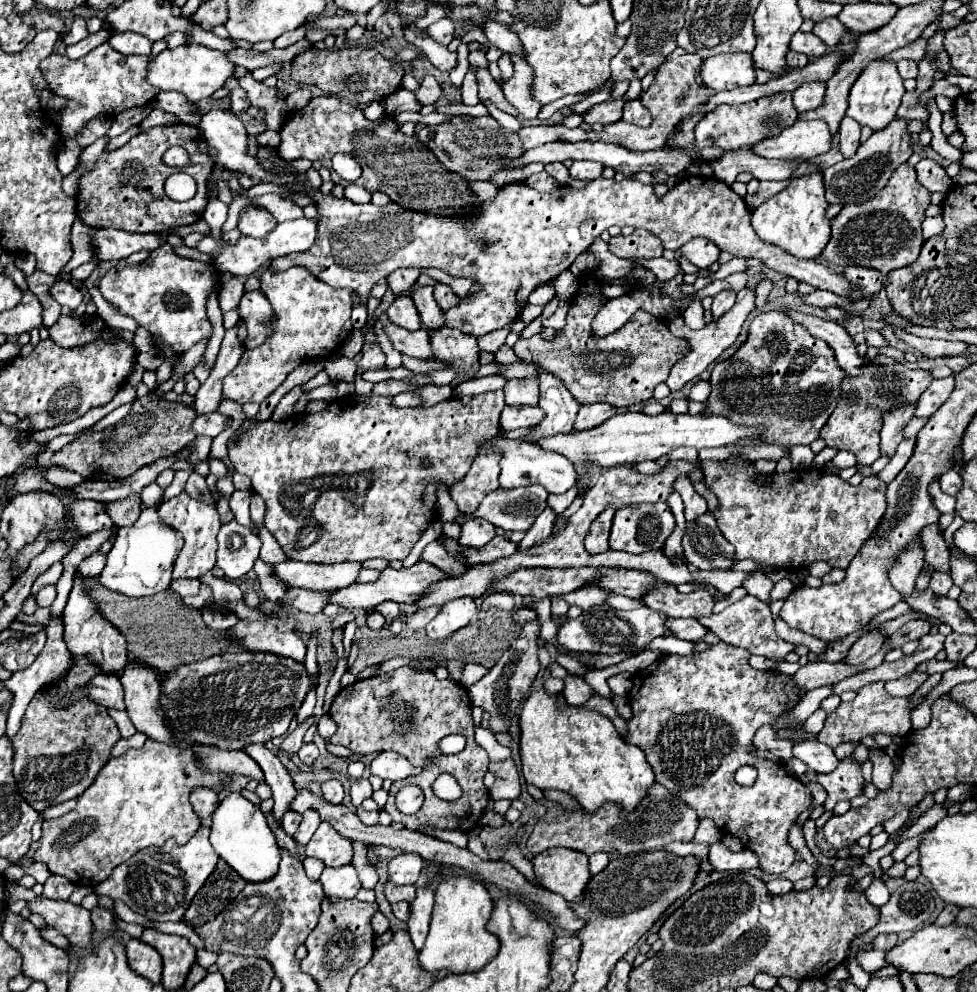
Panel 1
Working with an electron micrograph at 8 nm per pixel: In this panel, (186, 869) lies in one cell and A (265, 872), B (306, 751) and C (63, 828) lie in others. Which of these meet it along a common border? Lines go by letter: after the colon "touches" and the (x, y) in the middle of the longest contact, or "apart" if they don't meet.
A: touches (211, 843)
B: apart
C: touches (147, 847)

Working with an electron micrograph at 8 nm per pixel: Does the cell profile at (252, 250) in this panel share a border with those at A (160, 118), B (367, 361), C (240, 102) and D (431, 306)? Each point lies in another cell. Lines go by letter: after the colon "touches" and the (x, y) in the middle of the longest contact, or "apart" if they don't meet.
A: apart
B: apart
C: apart
D: apart

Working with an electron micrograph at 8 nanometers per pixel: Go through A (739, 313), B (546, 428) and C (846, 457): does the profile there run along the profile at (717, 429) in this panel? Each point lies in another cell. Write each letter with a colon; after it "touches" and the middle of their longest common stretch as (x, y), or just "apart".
A: apart
B: touches (553, 435)
C: apart

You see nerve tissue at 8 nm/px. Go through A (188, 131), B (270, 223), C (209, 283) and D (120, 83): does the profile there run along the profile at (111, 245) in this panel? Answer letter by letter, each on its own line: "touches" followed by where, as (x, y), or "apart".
A: touches (127, 230)
B: apart
C: touches (159, 246)
D: apart

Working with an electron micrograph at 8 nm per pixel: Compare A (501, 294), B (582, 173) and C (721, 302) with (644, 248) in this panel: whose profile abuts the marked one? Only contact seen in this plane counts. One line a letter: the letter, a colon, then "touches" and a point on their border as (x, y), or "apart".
A: touches (654, 235)
B: apart
C: apart

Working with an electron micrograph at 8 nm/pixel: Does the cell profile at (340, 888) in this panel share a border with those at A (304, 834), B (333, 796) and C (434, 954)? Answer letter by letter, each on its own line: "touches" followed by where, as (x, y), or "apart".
A: apart
B: apart
C: apart

